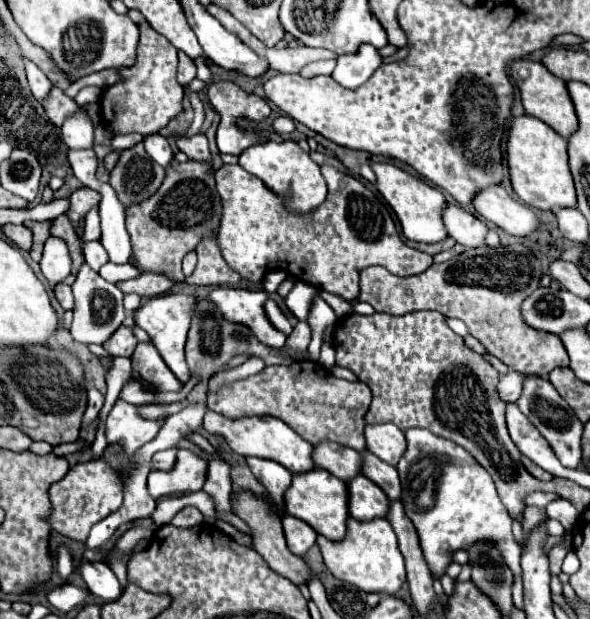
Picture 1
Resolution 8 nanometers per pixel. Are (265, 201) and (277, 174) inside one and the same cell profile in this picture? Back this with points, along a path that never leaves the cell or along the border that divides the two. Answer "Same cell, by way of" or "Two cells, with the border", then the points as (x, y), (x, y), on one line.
Two cells, with the border (248, 172), (259, 178), (260, 181), (263, 181), (263, 184), (273, 194), (276, 194), (276, 197), (280, 197), (283, 201), (284, 209), (291, 213)

